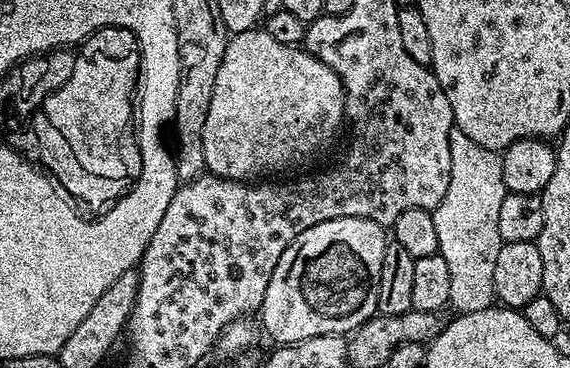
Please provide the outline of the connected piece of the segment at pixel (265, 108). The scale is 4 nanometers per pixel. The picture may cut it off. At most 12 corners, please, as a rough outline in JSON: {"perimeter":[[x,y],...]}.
{"perimeter":[[263,27],[234,34],[201,144],[270,178],[329,144],[343,84]]}

